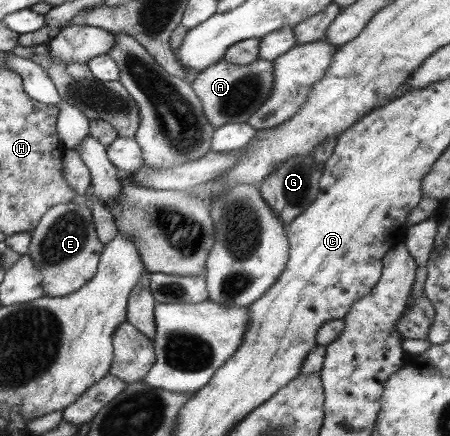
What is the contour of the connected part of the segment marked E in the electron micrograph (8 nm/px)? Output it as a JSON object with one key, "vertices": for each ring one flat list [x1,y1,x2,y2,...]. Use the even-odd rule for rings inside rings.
{"vertices":[[74,199,52,206,43,214,31,230,26,255,40,272,45,297,64,297,81,289,93,278,103,249,84,199]]}

